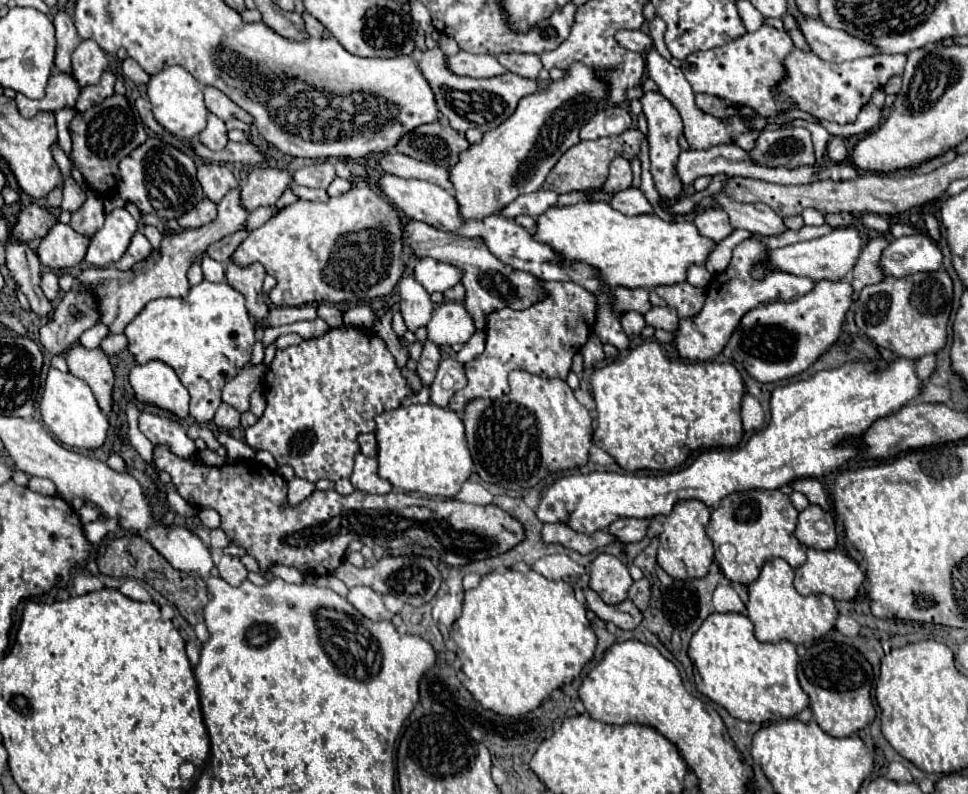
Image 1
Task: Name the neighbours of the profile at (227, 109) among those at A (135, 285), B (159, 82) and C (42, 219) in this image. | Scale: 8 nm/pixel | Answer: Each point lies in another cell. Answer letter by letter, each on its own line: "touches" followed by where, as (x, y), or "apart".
A: apart
B: touches (204, 101)
C: apart

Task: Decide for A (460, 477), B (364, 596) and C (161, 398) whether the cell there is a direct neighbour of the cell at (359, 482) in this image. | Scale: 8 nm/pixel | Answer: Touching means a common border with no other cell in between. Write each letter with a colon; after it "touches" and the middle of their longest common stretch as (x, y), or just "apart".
A: touches (382, 477)
B: apart
C: apart

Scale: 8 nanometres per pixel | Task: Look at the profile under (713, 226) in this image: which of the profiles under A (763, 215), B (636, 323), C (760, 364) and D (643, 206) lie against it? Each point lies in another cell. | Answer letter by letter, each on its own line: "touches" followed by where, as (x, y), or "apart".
A: touches (727, 215)
B: apart
C: apart
D: apart

